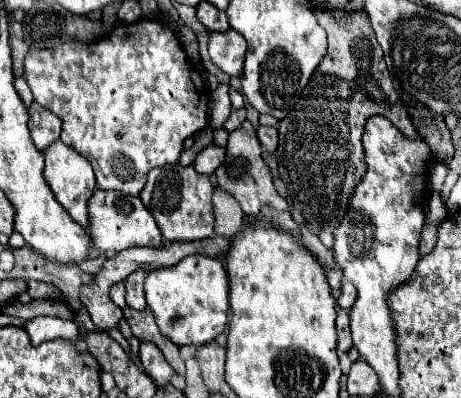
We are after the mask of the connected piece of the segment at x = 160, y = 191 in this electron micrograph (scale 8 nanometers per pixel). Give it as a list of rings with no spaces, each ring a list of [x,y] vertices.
[[[176,163],[150,171],[148,181],[140,191],[140,199],[154,215],[164,241],[198,241],[214,235],[212,191],[214,187],[206,175],[198,175],[192,165],[182,167],[180,163]]]

